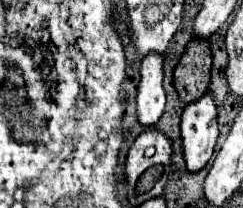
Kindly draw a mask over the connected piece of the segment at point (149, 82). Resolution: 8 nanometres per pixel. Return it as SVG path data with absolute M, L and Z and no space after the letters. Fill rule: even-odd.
M149 53L141 63L141 83L137 87L137 117L143 125L155 125L165 109L163 53Z

